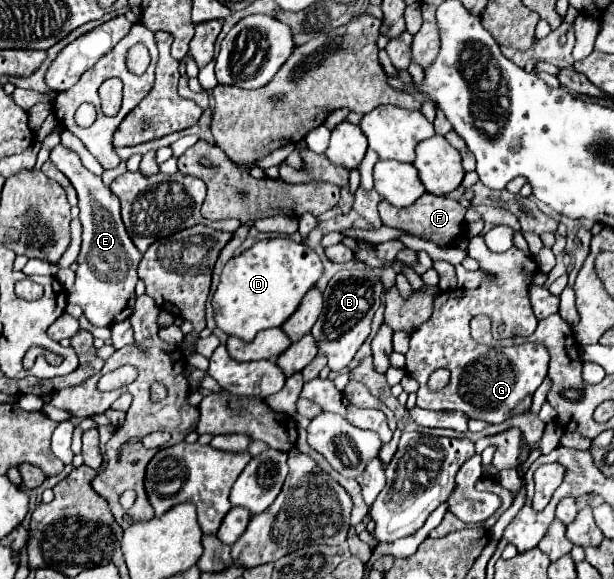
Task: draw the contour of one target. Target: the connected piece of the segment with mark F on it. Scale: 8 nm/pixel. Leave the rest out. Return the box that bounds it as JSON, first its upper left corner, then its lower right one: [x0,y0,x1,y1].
[378,193,466,247]

